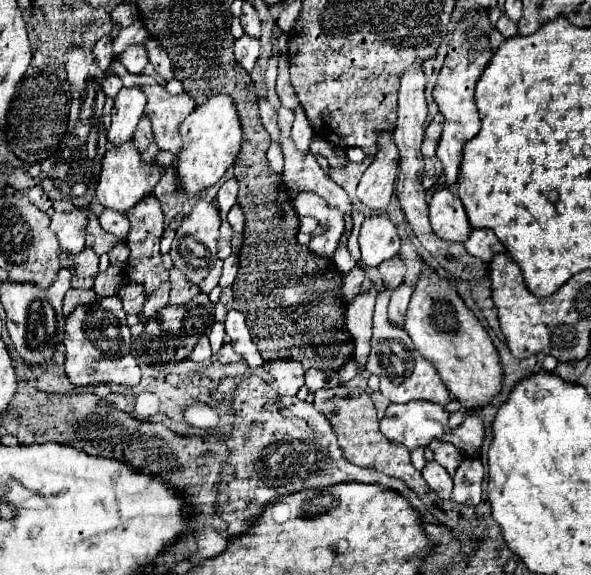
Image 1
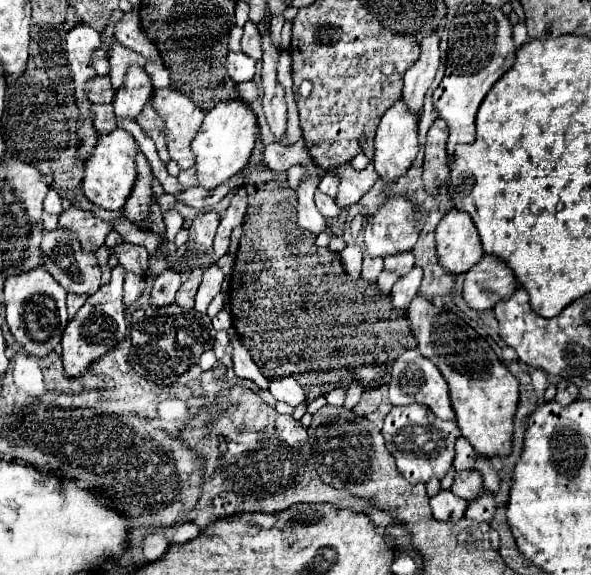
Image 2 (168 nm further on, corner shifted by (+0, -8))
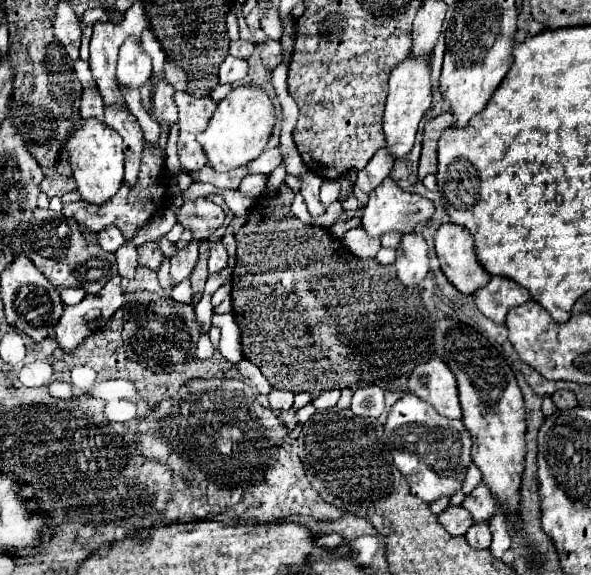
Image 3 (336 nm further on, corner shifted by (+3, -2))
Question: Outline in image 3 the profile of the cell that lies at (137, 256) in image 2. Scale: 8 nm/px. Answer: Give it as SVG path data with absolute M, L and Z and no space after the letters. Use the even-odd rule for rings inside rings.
M144 243L138 247L138 263L152 269L152 271L158 271L162 261L164 261L164 253L160 251L160 245L158 243Z

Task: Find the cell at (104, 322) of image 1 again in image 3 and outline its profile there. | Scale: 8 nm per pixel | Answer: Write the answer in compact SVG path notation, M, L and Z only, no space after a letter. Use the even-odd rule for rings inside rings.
M114 277L98 295L86 295L78 305L64 307L56 325L56 339L64 351L76 349L94 331L102 329L116 309L122 307L120 277Z

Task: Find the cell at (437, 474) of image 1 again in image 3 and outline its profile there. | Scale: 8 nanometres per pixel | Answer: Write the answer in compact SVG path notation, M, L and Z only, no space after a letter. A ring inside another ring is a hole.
M448 507L442 515L438 515L438 519L450 535L466 535L466 531L474 525L472 515L464 507Z

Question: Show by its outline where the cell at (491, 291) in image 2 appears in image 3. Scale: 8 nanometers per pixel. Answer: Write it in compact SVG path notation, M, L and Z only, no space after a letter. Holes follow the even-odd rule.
M492 277L484 289L478 289L474 293L478 309L494 323L506 323L508 309L518 307L530 299L532 297L528 289L516 285L512 279L506 277Z

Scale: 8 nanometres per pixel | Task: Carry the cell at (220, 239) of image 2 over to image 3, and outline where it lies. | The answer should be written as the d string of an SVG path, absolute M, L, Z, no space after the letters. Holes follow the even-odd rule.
M218 241L218 243L212 243L212 249L210 249L210 259L208 259L208 269L210 273L220 273L224 267L226 267L226 261L228 261L228 253L224 249L224 245Z

